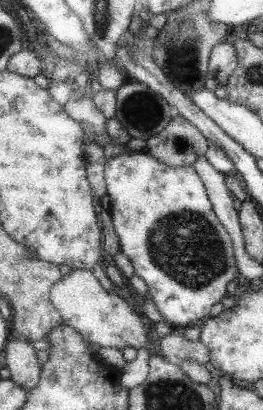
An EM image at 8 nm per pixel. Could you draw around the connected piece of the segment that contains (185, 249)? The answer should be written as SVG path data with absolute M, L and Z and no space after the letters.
M120 152L115 156L110 156L104 161L104 180L106 184L106 194L109 196L109 208L113 228L118 238L120 251L128 258L131 266L133 267L133 274L139 276L147 286L147 292L151 296L150 301L154 304L156 311L162 316L172 328L180 330L181 327L191 327L193 322L201 320L201 318L208 318L209 310L211 306L221 300L221 296L225 294L225 286L227 282L235 276L235 263L233 258L234 245L232 244L231 237L226 229L223 228L222 223L215 216L213 211L213 205L210 203L209 197L206 195L206 187L202 183L202 179L198 174L194 172L194 169L190 166L177 167L165 165L159 160L155 160L153 156L150 156L149 152Z

